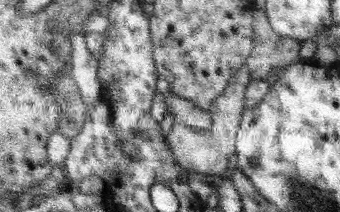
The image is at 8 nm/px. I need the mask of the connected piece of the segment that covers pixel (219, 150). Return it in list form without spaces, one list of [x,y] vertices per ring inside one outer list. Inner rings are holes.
[[[241,66],[241,70],[237,70],[237,74],[233,74],[233,78],[229,80],[229,86],[225,86],[225,92],[219,98],[215,98],[205,110],[209,116],[207,130],[193,130],[189,126],[173,124],[171,132],[165,138],[165,144],[173,154],[173,162],[187,170],[193,170],[197,174],[201,172],[207,176],[221,176],[225,172],[229,158],[235,154],[235,136],[241,124],[241,114],[245,110],[245,94],[249,84],[249,70],[247,66]]]

